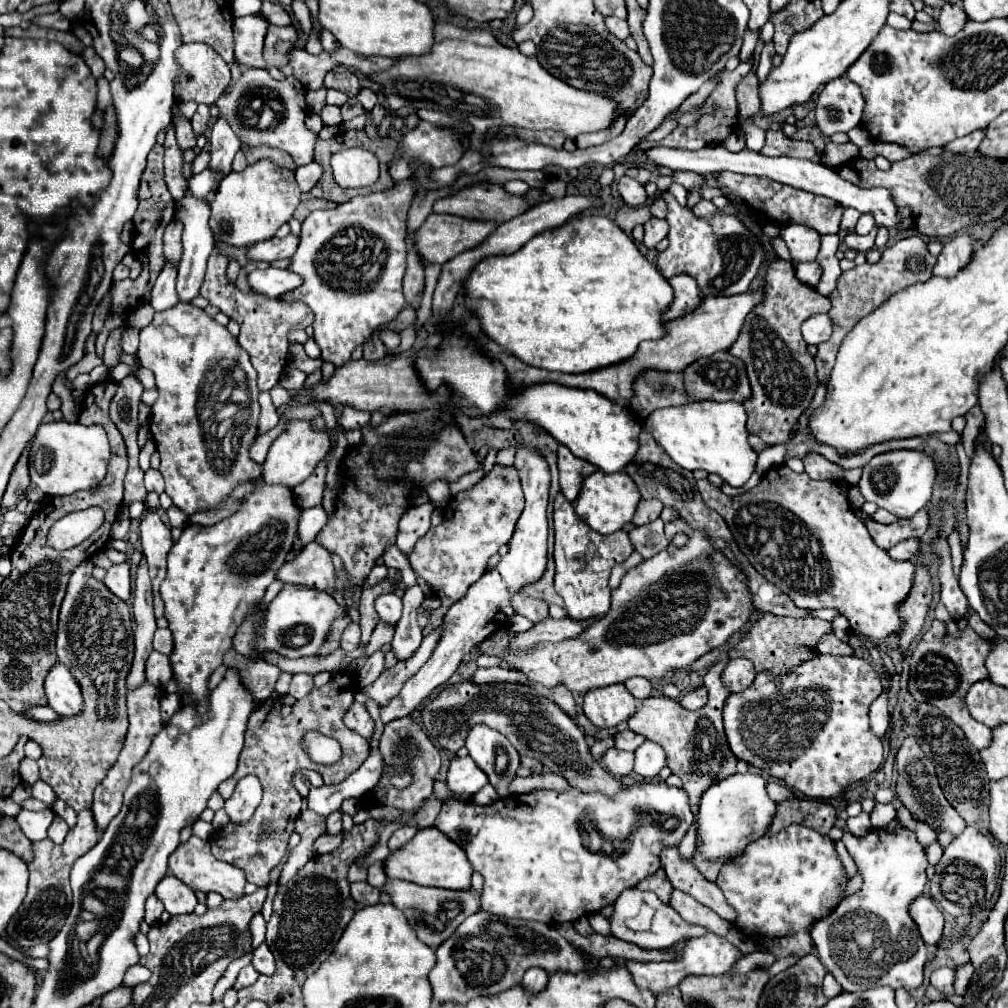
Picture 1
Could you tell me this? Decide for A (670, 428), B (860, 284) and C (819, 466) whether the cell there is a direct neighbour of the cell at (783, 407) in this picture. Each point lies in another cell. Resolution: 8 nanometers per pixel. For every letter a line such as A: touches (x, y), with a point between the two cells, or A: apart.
A: touches (747, 419)
B: touches (816, 369)
C: apart

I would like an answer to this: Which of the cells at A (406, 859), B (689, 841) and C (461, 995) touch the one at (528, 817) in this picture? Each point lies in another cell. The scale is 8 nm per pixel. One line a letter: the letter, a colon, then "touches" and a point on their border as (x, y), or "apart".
A: touches (456, 843)
B: touches (684, 835)
C: touches (517, 918)

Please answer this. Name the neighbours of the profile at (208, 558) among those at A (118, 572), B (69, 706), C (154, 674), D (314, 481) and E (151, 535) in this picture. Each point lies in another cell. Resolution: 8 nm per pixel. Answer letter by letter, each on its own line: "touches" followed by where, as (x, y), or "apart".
A: apart
B: apart
C: touches (171, 666)
D: touches (294, 499)
E: touches (163, 580)

